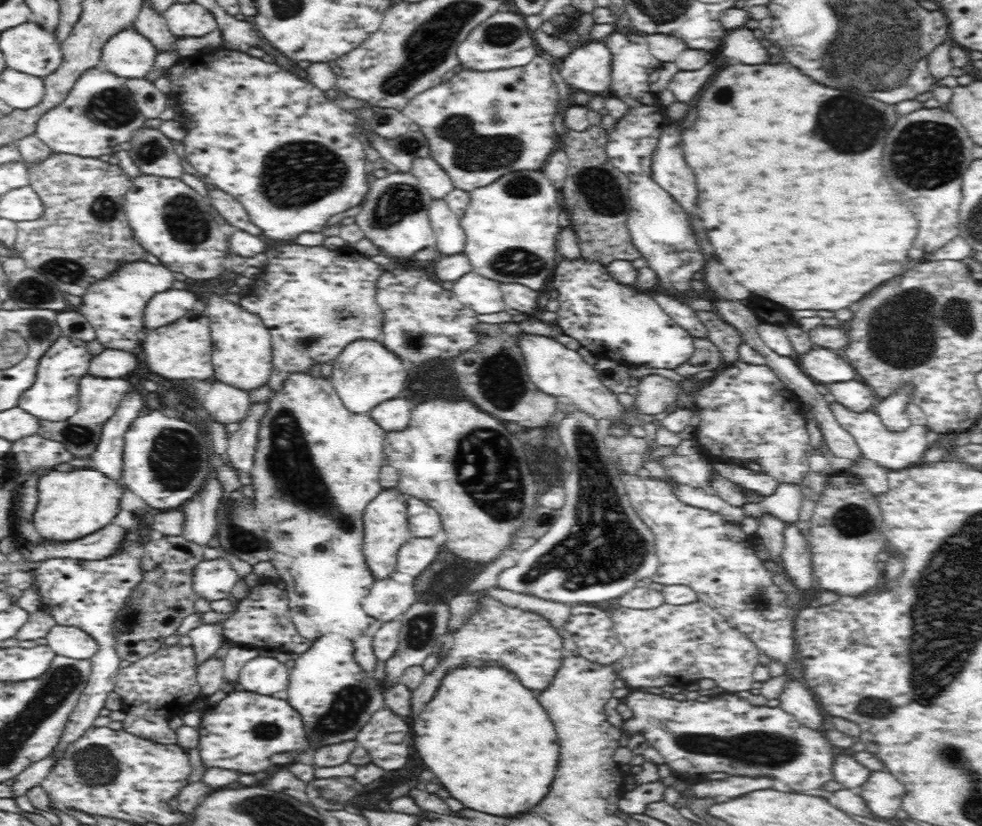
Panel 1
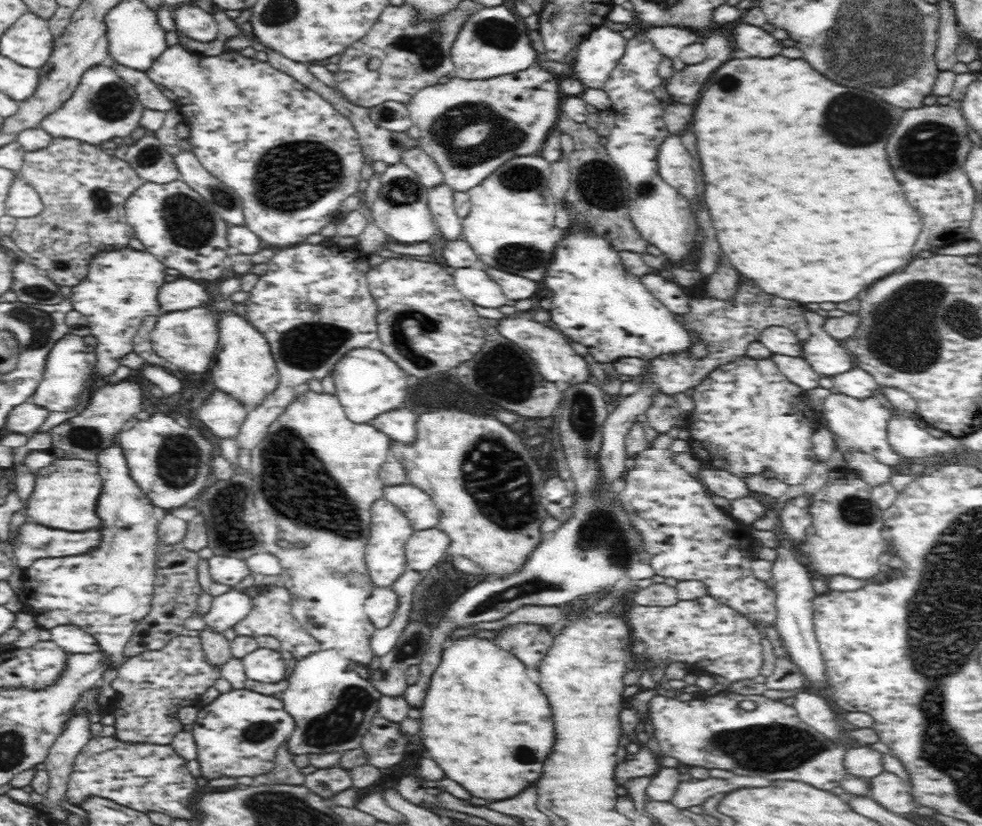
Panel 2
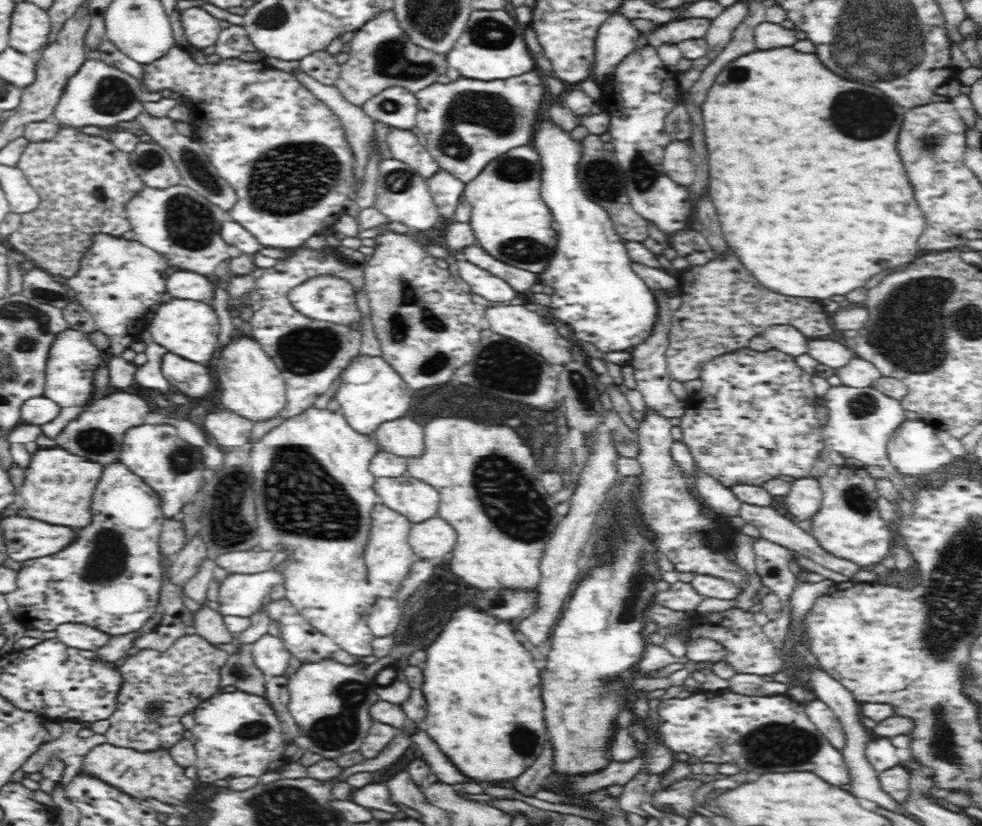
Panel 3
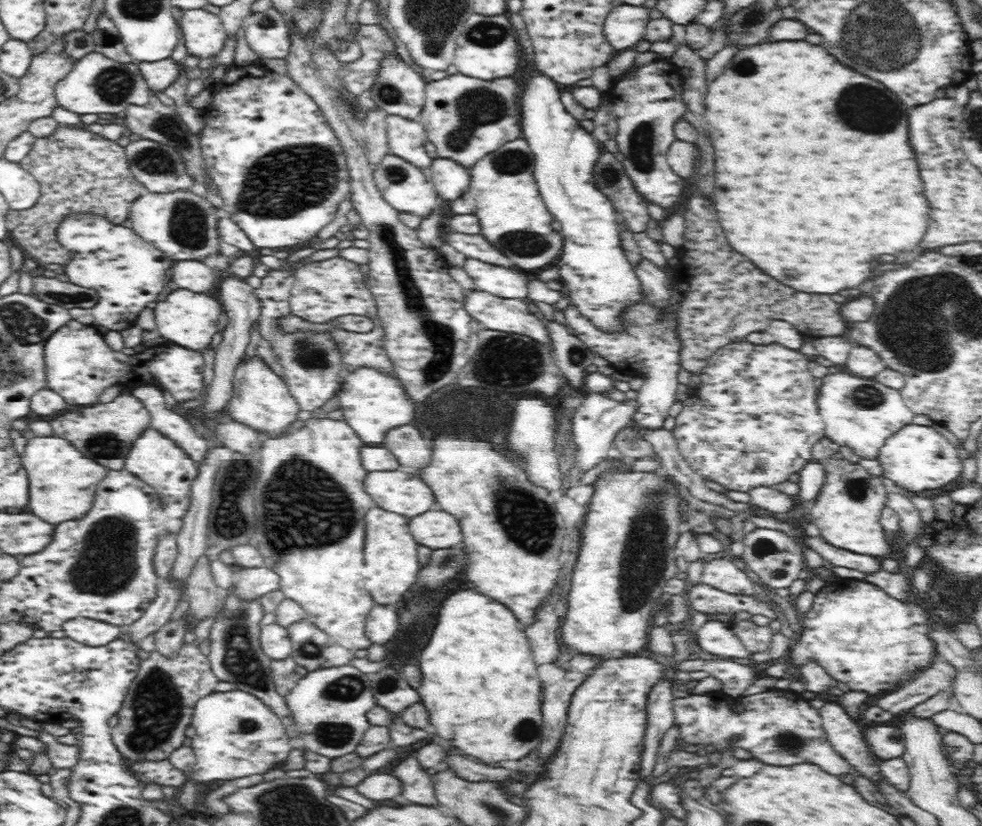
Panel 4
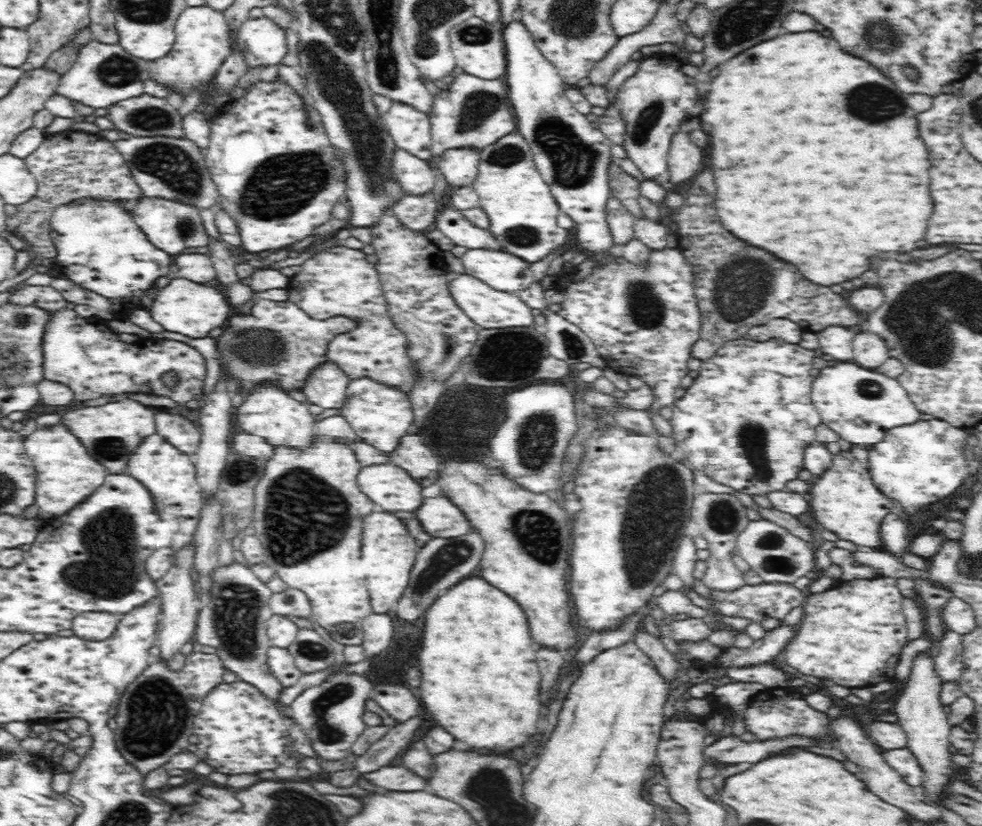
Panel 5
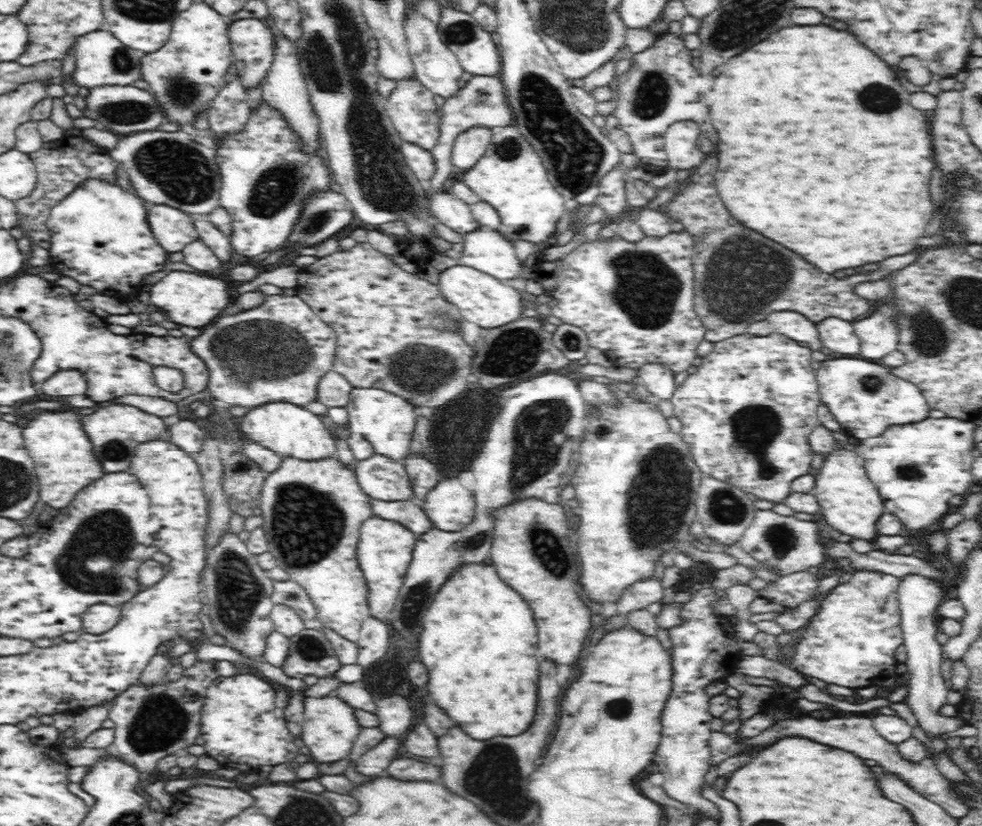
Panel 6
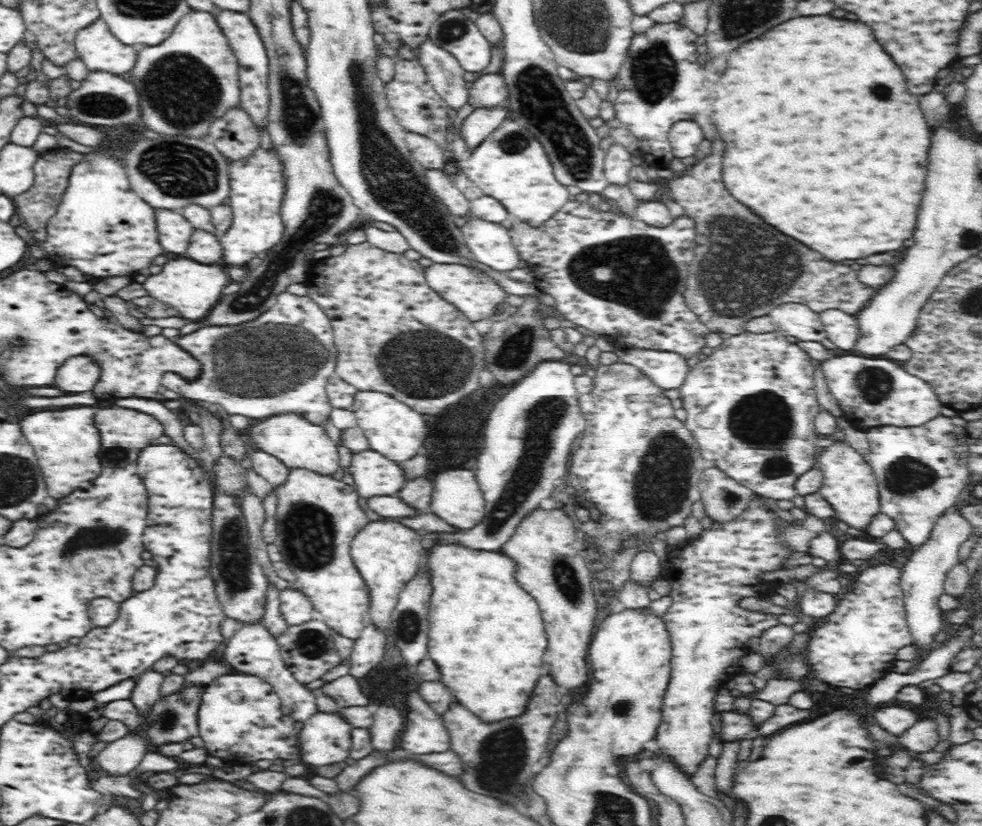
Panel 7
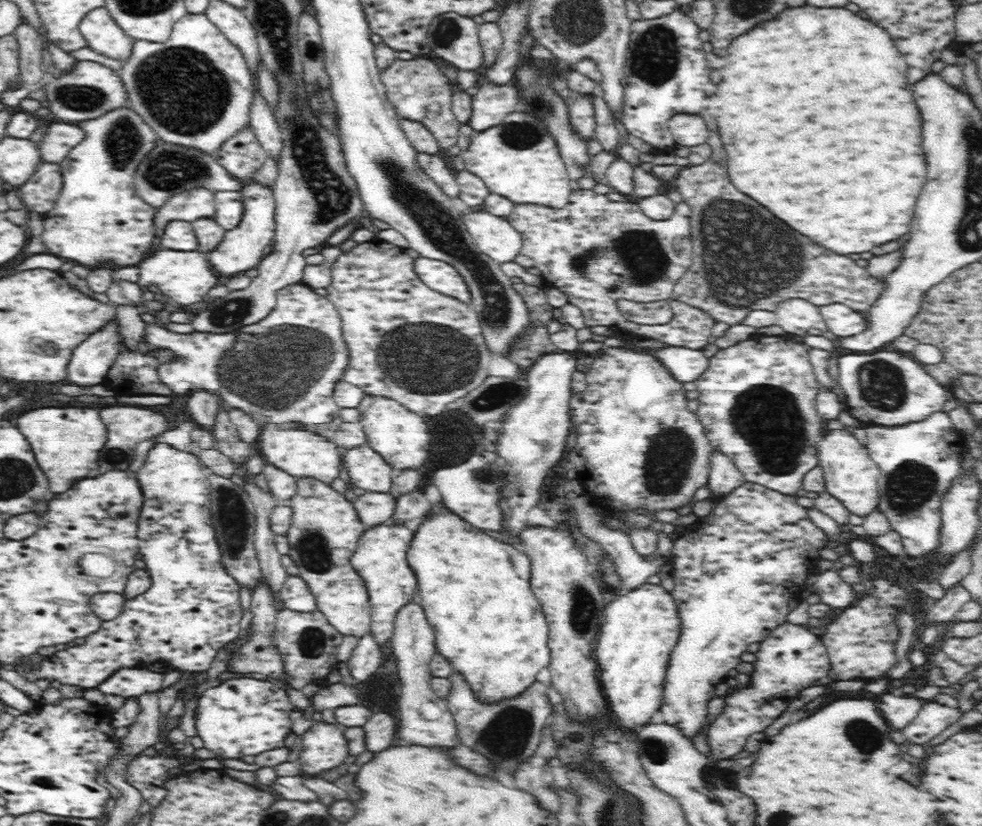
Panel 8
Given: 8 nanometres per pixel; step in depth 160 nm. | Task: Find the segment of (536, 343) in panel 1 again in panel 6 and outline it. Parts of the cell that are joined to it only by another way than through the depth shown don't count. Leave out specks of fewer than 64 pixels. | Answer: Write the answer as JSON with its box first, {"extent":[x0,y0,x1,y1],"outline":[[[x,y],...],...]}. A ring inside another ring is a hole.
{"extent":[437,264,523,328],"outline":[[[463,264],[452,265],[440,272],[437,287],[462,320],[482,328],[496,328],[514,322],[523,310],[521,294],[516,288],[506,286],[504,282]]]}

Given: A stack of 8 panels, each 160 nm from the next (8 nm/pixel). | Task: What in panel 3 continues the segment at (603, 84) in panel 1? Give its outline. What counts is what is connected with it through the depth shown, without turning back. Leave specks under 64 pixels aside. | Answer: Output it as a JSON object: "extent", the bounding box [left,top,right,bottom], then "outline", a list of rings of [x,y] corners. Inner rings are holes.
{"extent":[592,10,642,80],"outline":[[[619,10],[610,15],[597,32],[592,78],[605,80],[610,76],[617,64],[636,49],[636,40],[642,35],[633,25],[632,18]]]}

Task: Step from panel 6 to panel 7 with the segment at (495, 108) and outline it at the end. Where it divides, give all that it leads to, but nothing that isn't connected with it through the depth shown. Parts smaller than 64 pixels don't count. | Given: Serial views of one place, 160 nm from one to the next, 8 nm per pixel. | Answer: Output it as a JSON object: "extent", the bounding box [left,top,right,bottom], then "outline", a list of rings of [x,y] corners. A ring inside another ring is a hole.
{"extent":[468,74,509,107],"outline":[[[486,74],[476,79],[469,90],[468,100],[475,106],[480,107],[503,106],[509,97],[509,90],[502,74]]]}

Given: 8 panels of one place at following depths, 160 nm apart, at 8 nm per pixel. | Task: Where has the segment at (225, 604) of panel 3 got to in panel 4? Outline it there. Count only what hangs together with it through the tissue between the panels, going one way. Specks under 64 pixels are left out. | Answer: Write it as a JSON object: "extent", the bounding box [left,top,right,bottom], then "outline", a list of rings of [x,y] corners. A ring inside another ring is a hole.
{"extent":[234,566,280,600],"outline":[[[266,566],[243,568],[234,575],[235,593],[244,600],[280,589],[280,577]]]}

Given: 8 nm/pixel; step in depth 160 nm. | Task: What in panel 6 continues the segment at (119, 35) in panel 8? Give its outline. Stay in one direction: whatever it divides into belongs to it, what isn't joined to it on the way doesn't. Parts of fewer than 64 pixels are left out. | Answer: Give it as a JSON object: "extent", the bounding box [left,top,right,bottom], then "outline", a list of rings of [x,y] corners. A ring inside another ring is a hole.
{"extent":[73,27,145,88],"outline":[[[105,27],[79,36],[73,48],[75,50],[76,67],[78,68],[76,76],[74,76],[74,82],[78,86],[86,86],[86,88],[102,86],[128,87],[134,80],[141,78],[140,60],[142,60],[145,52],[126,48]]]}

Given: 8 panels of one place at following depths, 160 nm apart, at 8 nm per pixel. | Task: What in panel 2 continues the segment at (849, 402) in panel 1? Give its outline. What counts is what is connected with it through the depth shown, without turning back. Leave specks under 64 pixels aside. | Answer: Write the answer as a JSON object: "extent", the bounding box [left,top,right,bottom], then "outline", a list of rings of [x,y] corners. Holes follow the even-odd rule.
{"extent":[832,366,879,399],"outline":[[[853,366],[849,371],[832,377],[832,392],[839,392],[855,399],[865,399],[877,393],[879,384],[869,372]]]}

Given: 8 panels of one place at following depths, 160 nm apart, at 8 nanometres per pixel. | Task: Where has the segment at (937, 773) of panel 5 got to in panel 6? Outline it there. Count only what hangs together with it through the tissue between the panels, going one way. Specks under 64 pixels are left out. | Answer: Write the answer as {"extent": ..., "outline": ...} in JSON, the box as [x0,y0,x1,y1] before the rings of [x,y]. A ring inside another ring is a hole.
{"extent":[898,574,964,736],"outline":[[[908,574],[900,579],[898,587],[898,602],[900,609],[900,622],[904,632],[904,645],[908,650],[908,696],[903,696],[903,701],[912,708],[913,714],[918,718],[922,730],[942,736],[946,732],[954,732],[964,725],[963,718],[959,715],[940,716],[938,710],[947,703],[950,688],[944,684],[942,678],[942,647],[936,641],[939,631],[939,616],[937,608],[942,603],[944,591],[938,586],[937,581],[919,574]]]}

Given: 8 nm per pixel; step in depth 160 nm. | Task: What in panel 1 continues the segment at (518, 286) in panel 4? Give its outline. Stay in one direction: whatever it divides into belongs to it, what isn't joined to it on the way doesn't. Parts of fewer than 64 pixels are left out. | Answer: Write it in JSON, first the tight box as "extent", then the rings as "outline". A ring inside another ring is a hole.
{"extent":[452,271,507,314],"outline":[[[471,271],[452,284],[452,292],[461,304],[474,313],[492,314],[507,309],[500,286],[497,281]]]}

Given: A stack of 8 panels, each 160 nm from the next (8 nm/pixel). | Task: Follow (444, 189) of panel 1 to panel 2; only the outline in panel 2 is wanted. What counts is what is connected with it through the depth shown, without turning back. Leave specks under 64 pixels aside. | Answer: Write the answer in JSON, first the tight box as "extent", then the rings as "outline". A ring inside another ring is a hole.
{"extent":[400,146,443,188],"outline":[[[420,146],[404,148],[400,160],[409,170],[416,174],[416,178],[427,188],[442,184],[443,174],[435,160]]]}

